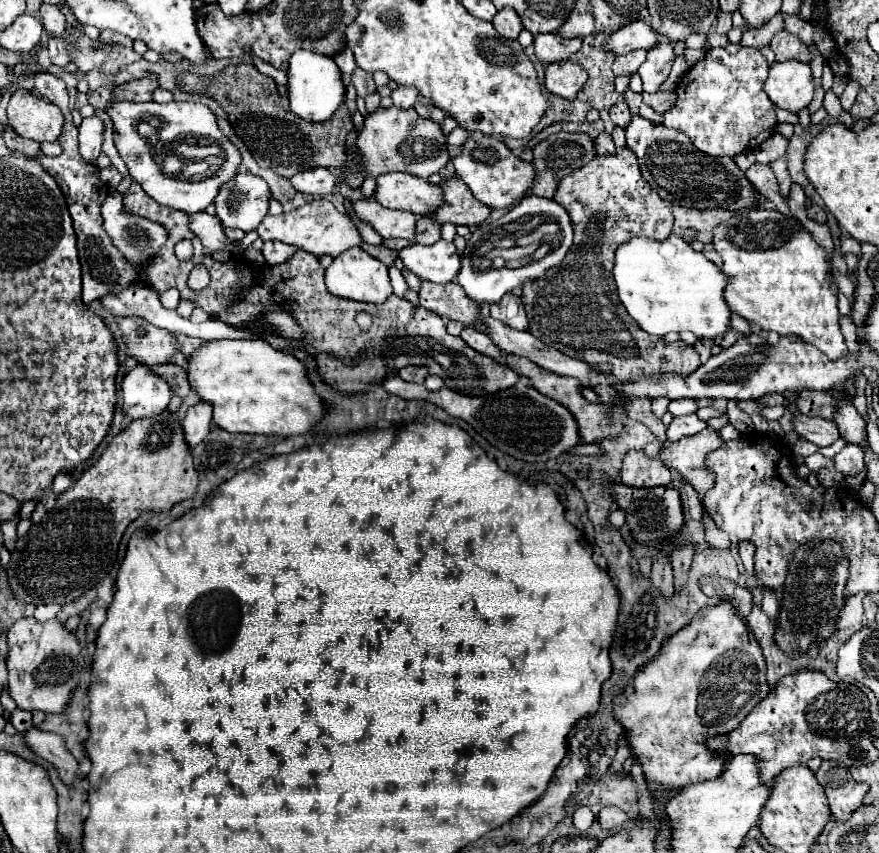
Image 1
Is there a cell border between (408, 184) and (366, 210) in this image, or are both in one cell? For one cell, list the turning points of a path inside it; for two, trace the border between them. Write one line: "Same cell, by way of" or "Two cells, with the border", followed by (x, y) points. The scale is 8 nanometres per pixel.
Two cells, with the border (373, 198), (382, 207), (407, 211), (414, 213), (418, 217)

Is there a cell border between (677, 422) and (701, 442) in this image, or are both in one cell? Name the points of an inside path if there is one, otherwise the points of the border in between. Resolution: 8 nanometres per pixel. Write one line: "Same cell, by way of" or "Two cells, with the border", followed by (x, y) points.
Two cells, with the border (667, 440), (670, 440), (671, 442), (679, 441), (682, 437), (695, 435), (696, 433), (701, 433), (704, 429), (708, 428)

